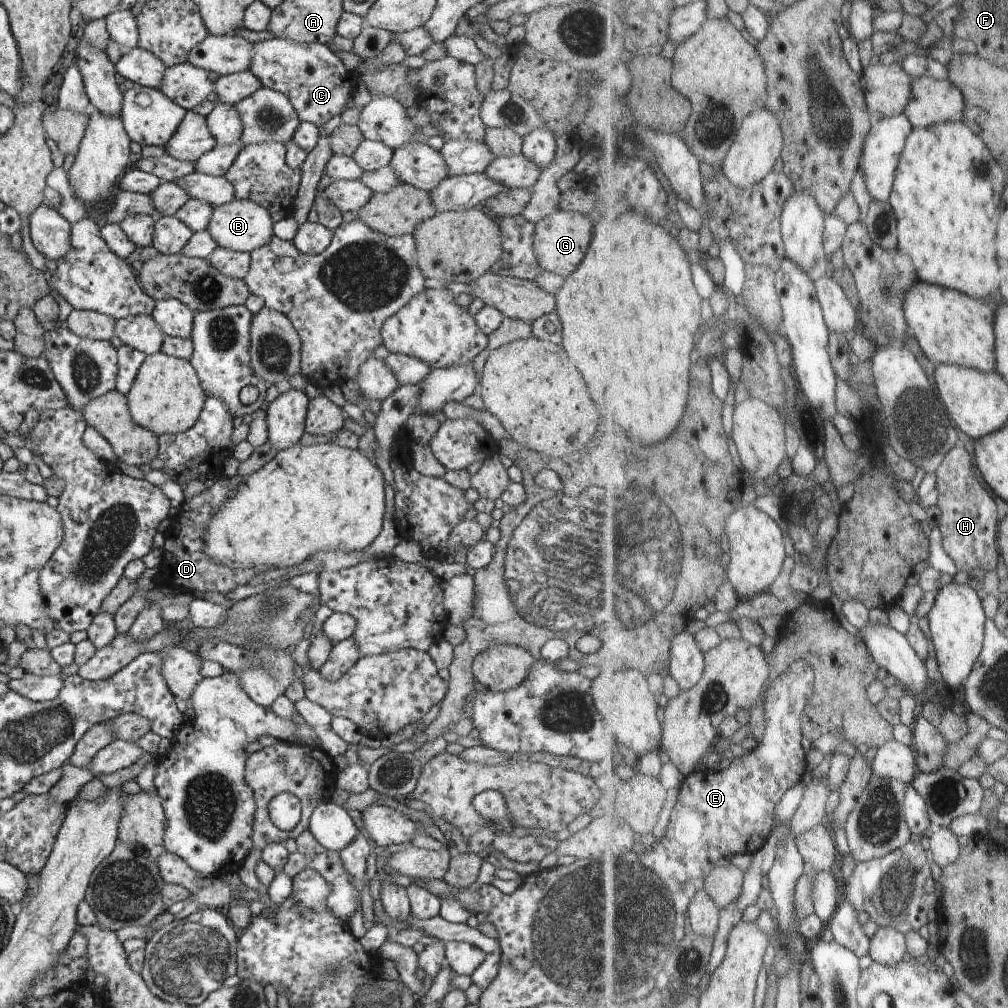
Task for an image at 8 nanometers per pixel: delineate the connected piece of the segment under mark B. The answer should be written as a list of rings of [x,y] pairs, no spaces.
[[[235,199],[228,202],[228,204],[214,207],[207,232],[214,238],[218,247],[252,253],[254,250],[266,246],[272,240],[274,236],[273,224],[270,214],[256,202]]]

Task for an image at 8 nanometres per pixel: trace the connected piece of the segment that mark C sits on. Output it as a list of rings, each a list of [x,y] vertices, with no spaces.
[[[266,38],[254,43],[250,72],[262,87],[284,94],[301,122],[308,121],[320,129],[346,110],[346,101],[358,86],[354,72],[346,69],[329,45],[298,43],[288,38]]]

